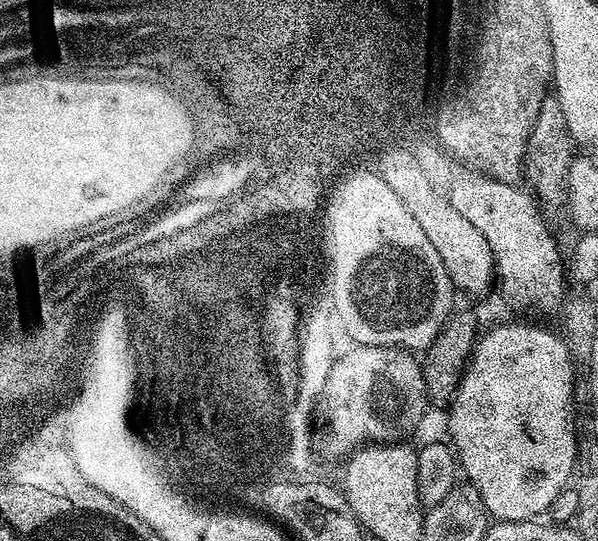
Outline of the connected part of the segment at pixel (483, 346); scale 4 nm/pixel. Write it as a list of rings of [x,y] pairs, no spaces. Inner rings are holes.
[[[503,327],[499,331],[492,330],[492,335],[487,338],[479,336],[467,359],[467,366],[460,376],[456,392],[450,400],[448,411],[448,431],[452,434],[451,446],[454,448],[459,466],[468,474],[467,482],[475,487],[480,499],[484,502],[484,509],[489,516],[496,521],[522,521],[523,519],[535,519],[547,512],[554,497],[558,496],[569,486],[574,472],[577,470],[576,461],[576,432],[577,424],[569,422],[569,410],[574,406],[572,394],[575,393],[576,375],[572,372],[574,362],[566,349],[563,339],[555,334],[545,334],[535,327]]]

